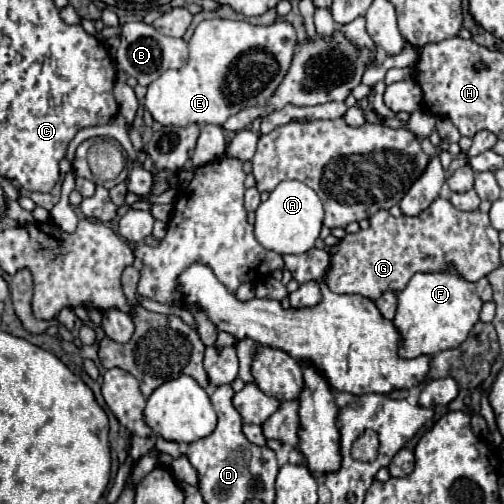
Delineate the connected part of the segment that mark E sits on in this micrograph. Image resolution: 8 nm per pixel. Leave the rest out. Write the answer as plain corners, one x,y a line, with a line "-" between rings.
202,20
190,40
190,60
180,70
168,70
148,86
146,110
164,126
218,124
246,106
266,102
290,68
296,30
288,20
256,26
246,20

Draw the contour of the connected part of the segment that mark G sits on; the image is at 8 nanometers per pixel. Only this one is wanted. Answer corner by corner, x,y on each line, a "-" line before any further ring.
436,198
418,216
394,218
388,210
372,214
368,230
346,234
340,240
324,280
336,294
360,294
378,300
384,292
398,294
404,290
416,272
444,272
444,268
456,268
460,278
478,282
500,268
500,240
488,214
480,210
462,212
450,200

